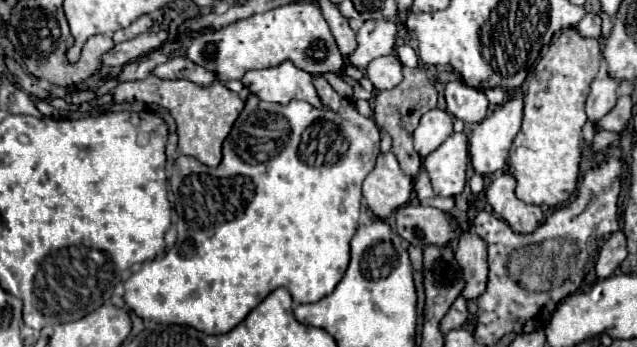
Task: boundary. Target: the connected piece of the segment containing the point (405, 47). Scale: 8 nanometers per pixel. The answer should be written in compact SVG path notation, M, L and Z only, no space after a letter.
M402 44L396 48L398 57L404 66L415 68L418 66L419 58L414 49L408 44Z

